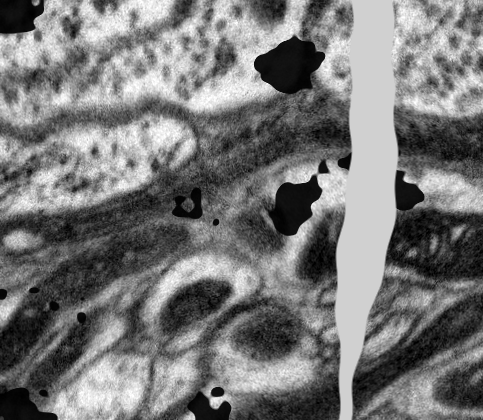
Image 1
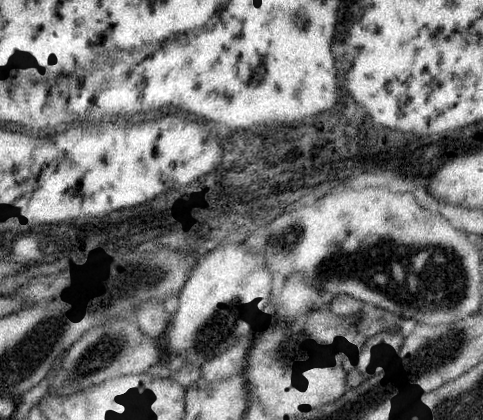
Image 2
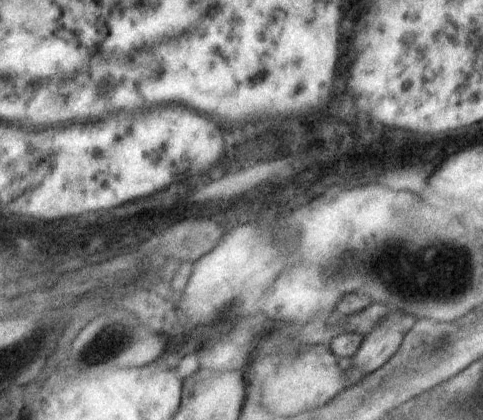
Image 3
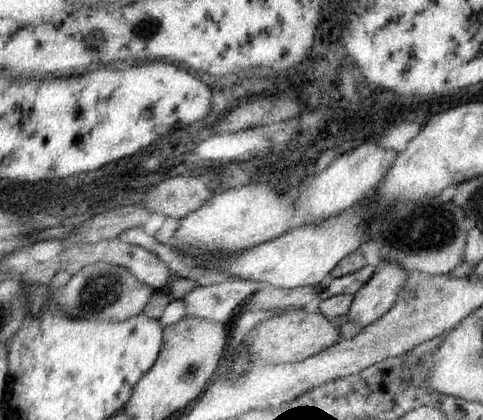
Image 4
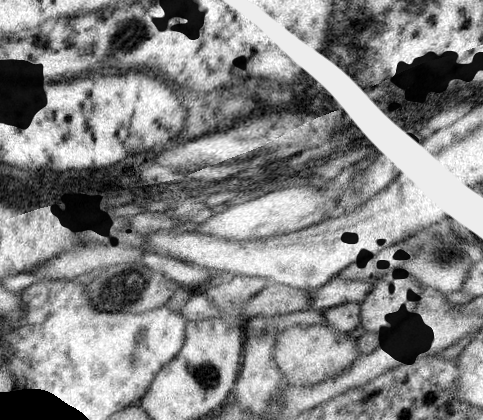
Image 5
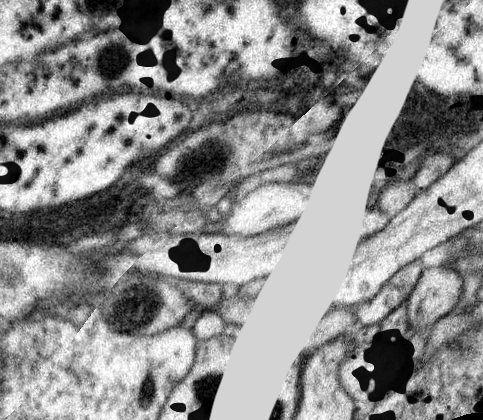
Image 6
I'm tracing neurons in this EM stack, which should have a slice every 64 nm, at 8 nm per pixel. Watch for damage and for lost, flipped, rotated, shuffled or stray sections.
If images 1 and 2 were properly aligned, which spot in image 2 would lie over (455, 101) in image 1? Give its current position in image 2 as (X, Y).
(424, 116)

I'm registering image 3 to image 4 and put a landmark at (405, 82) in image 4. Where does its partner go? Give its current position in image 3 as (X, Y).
(417, 117)

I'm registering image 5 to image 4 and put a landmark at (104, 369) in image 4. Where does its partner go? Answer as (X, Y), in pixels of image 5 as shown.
(122, 360)

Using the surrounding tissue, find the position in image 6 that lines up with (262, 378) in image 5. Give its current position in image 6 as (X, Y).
(321, 401)

